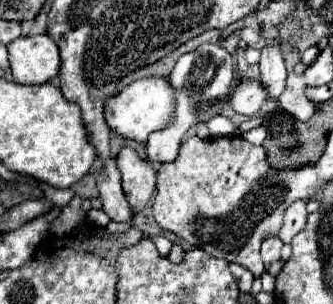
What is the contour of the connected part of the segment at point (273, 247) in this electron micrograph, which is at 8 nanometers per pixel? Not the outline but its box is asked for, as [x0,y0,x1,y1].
[261,236,283,266]

